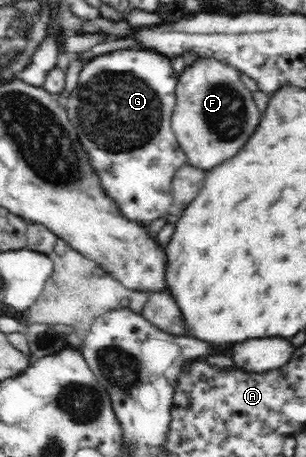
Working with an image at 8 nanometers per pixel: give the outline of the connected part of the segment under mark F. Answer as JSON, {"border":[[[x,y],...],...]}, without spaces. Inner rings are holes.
{"border":[[[200,58],[178,74],[176,106],[172,115],[174,134],[184,148],[188,164],[198,168],[214,168],[240,152],[240,146],[256,132],[260,110],[252,92],[240,79],[240,71],[214,58]]]}

